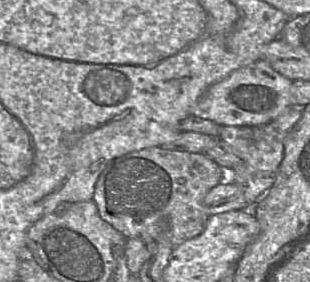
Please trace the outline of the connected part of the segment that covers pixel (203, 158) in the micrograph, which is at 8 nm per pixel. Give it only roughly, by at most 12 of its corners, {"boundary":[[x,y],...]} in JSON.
{"boundary":[[159,147],[110,161],[100,217],[150,248],[200,235],[227,177],[206,154]]}

